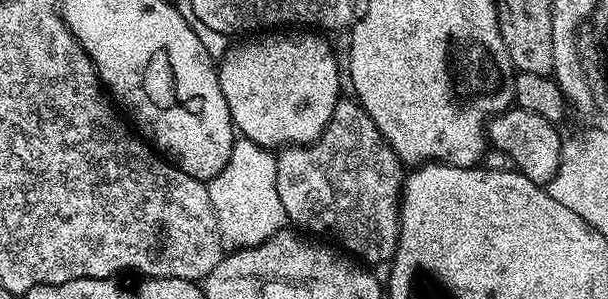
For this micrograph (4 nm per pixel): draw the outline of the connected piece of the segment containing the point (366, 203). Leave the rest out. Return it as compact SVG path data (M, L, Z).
M342 99L334 107L334 115L330 115L330 123L326 123L317 141L309 145L290 145L276 153L278 199L282 199L288 221L296 224L293 226L297 230L307 231L329 242L337 241L332 243L369 266L380 265L383 261L385 264L391 262L396 254L400 238L400 194L406 176L405 170L400 168L400 158L384 140L374 119L366 115L359 101Z

